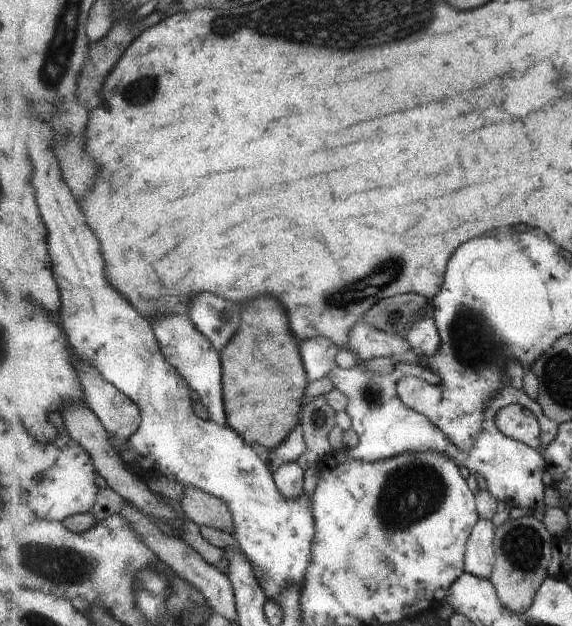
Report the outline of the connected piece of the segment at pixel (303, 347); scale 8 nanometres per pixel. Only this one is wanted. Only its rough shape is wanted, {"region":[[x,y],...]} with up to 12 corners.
{"region":[[325,336],[303,341],[300,352],[310,382],[337,367],[339,346]]}

